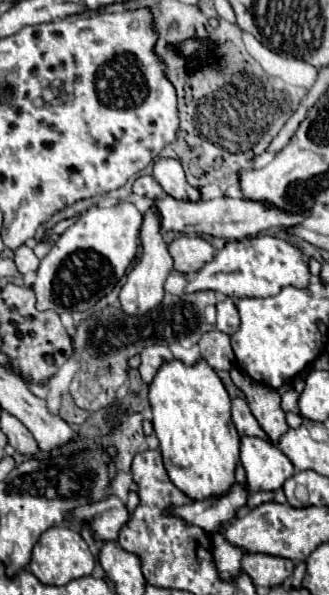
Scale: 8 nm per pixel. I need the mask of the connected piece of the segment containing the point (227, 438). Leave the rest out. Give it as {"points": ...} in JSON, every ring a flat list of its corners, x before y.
{"points":[[179,360,165,362,165,364,159,368,157,376,153,378,153,382,151,382,151,386,149,386,149,402,151,402,151,410,153,410,153,428,155,428,155,434,157,434,159,442,161,442,159,450,161,450,161,454,163,454,163,464,165,464,165,470,167,470,171,482,173,482,185,496,189,496,191,500,211,500,211,498,219,498,219,496,227,494,227,492,233,488,235,468,237,468,237,464,239,464,239,434,237,434,235,426,231,426,231,400,229,400,229,394,227,394,225,386,221,384,219,376,213,372,213,368,211,368,205,360,201,360,197,366,185,366,185,364,179,362]]}

